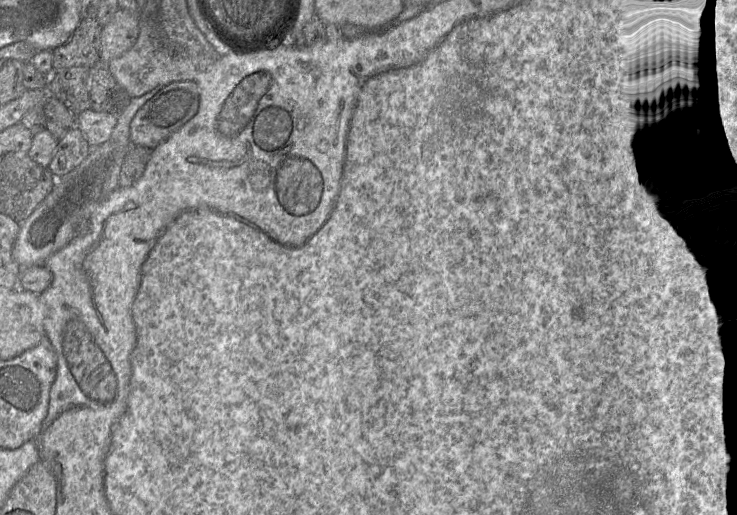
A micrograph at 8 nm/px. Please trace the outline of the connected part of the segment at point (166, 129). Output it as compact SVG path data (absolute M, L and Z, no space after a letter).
M177 81L162 87L133 117L130 124L130 143L153 151L195 116L199 104L200 92L195 81Z

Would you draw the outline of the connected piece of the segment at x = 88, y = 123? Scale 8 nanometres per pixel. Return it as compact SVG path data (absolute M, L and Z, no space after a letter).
M85 110L76 116L77 127L92 148L109 141L118 122L118 117L108 112Z

